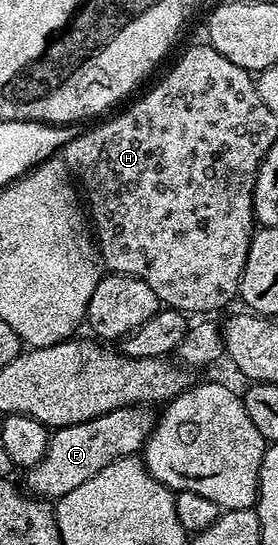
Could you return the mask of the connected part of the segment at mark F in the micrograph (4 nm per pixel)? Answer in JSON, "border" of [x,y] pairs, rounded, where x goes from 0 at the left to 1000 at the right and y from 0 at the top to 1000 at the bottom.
{"border":[[[532,741],[432,747],[317,774],[191,787],[151,844],[97,864],[97,905],[158,917],[209,917],[237,903],[266,903],[281,888],[309,888],[324,873],[367,866],[381,851],[500,835],[561,782],[565,761],[547,752]]]}

